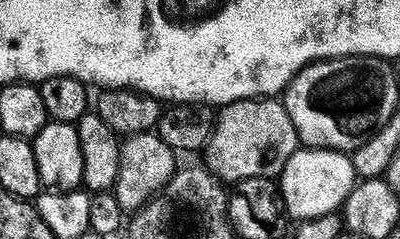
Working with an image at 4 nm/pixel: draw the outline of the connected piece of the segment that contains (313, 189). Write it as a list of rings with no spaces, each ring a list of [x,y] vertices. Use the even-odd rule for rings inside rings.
[[[334,149],[300,151],[293,155],[293,159],[289,159],[277,184],[286,216],[296,217],[295,221],[300,223],[338,214],[344,208],[347,197],[355,189],[357,176],[352,158],[348,154]]]

